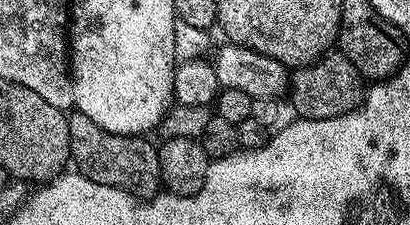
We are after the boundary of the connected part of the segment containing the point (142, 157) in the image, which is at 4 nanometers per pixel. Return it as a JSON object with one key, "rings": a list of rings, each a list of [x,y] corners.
{"rings":[[[76,109],[68,115],[68,119],[69,156],[76,173],[95,184],[107,184],[111,188],[126,190],[142,200],[154,197],[162,189],[157,146],[149,143],[148,137],[107,132],[99,128],[91,116],[83,116],[83,112]]]}

